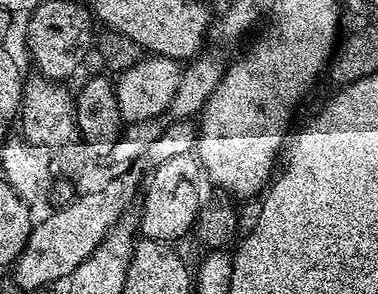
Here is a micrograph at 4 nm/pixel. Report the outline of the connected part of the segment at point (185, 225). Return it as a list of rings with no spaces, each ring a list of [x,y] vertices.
[[[194,154],[174,155],[169,157],[169,161],[161,161],[161,165],[157,165],[150,172],[151,180],[146,180],[143,195],[143,212],[137,218],[137,227],[141,232],[142,238],[156,239],[158,243],[174,244],[175,239],[179,239],[182,235],[192,234],[193,228],[196,226],[200,211],[204,210],[203,190],[208,190],[207,174],[204,173],[203,167],[199,164],[198,158]]]

